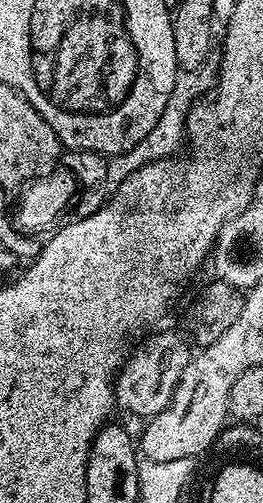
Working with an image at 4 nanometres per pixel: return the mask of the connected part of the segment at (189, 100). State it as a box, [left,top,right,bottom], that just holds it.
[107,65,218,185]

